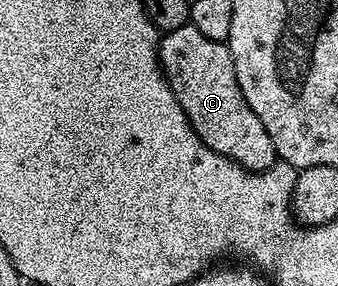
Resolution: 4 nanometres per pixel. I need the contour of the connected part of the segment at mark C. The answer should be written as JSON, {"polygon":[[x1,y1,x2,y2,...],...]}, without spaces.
{"polygon":[[190,22,183,24,181,28,161,35,160,67,190,126,210,150,241,164,248,172,264,172,277,163,274,142,270,142,266,126,258,122,258,114,254,114,246,98,242,98,234,74,234,58,225,41,206,38,206,34]]}

